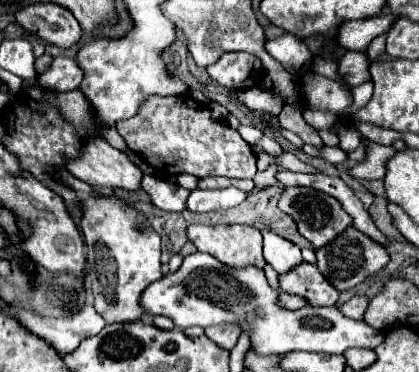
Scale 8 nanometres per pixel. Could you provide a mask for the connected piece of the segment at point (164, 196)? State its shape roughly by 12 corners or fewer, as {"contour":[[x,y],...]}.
{"contour":[[143,176],[141,188],[167,212],[185,210],[189,190],[157,176]]}

